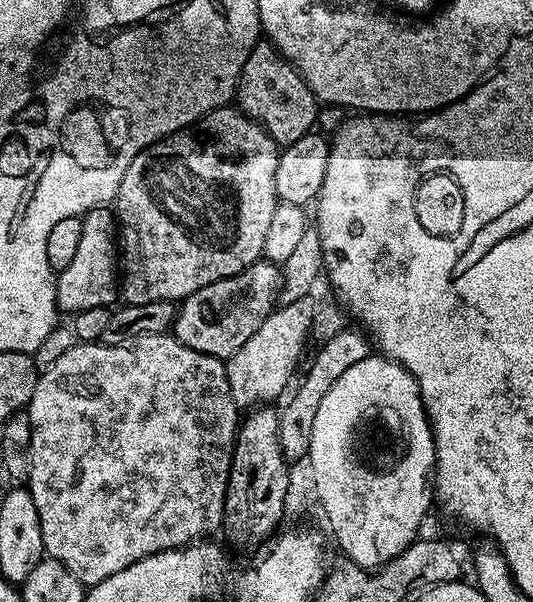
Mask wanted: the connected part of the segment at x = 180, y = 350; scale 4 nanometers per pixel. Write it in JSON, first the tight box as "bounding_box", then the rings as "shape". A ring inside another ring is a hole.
{"bounding_box":[27,333,239,585],"shape":[[[171,333],[140,335],[119,345],[100,341],[77,341],[74,344],[74,347],[67,348],[46,371],[44,368],[38,374],[35,393],[27,408],[31,427],[27,490],[31,493],[35,509],[39,513],[45,555],[61,561],[82,584],[92,585],[119,573],[119,569],[127,569],[127,565],[135,565],[135,561],[143,557],[160,551],[176,551],[190,543],[204,540],[212,536],[209,534],[213,530],[221,527],[233,443],[237,440],[239,408],[232,399],[228,377],[225,375],[225,363],[213,355],[204,355],[183,345]]]}

